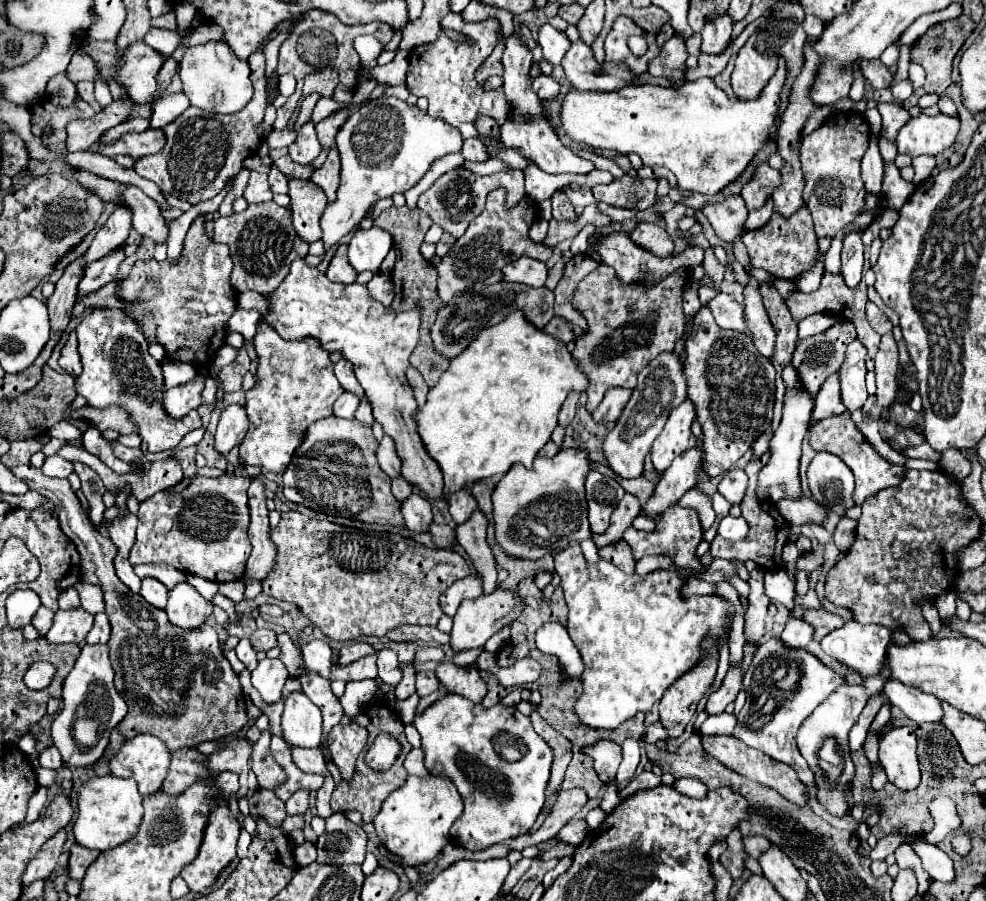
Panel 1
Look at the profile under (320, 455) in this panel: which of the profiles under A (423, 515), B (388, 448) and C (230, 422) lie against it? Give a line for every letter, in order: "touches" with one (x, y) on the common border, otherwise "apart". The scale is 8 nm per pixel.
A: touches (401, 513)
B: touches (378, 462)
C: apart

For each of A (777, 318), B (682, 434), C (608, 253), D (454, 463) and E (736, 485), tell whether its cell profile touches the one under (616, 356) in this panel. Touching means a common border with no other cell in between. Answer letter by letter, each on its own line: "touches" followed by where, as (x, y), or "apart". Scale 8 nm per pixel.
A: apart
B: apart
C: touches (624, 280)
D: touches (582, 369)
E: apart

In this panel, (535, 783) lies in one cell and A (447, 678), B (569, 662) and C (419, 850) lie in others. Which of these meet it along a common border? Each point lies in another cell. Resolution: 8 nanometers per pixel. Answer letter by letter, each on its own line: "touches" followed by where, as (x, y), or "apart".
A: touches (463, 696)
B: apart
C: touches (458, 793)

